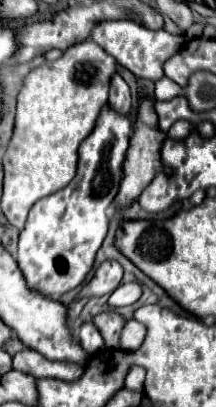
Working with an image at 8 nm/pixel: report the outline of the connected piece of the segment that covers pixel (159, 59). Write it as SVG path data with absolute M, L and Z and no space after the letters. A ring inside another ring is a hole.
M111 20L111 22L103 22L99 24L91 38L109 54L117 60L117 64L125 66L127 70L131 70L135 76L141 78L149 78L149 80L159 80L163 78L163 62L167 62L167 58L171 58L173 54L177 54L181 50L181 46L185 44L185 36L177 36L177 34L169 34L165 30L147 30L143 26L139 26L137 22L131 20Z

